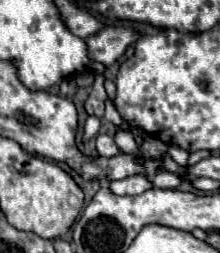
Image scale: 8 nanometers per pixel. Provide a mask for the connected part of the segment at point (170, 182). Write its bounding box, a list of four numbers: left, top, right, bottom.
[151,170,181,188]

